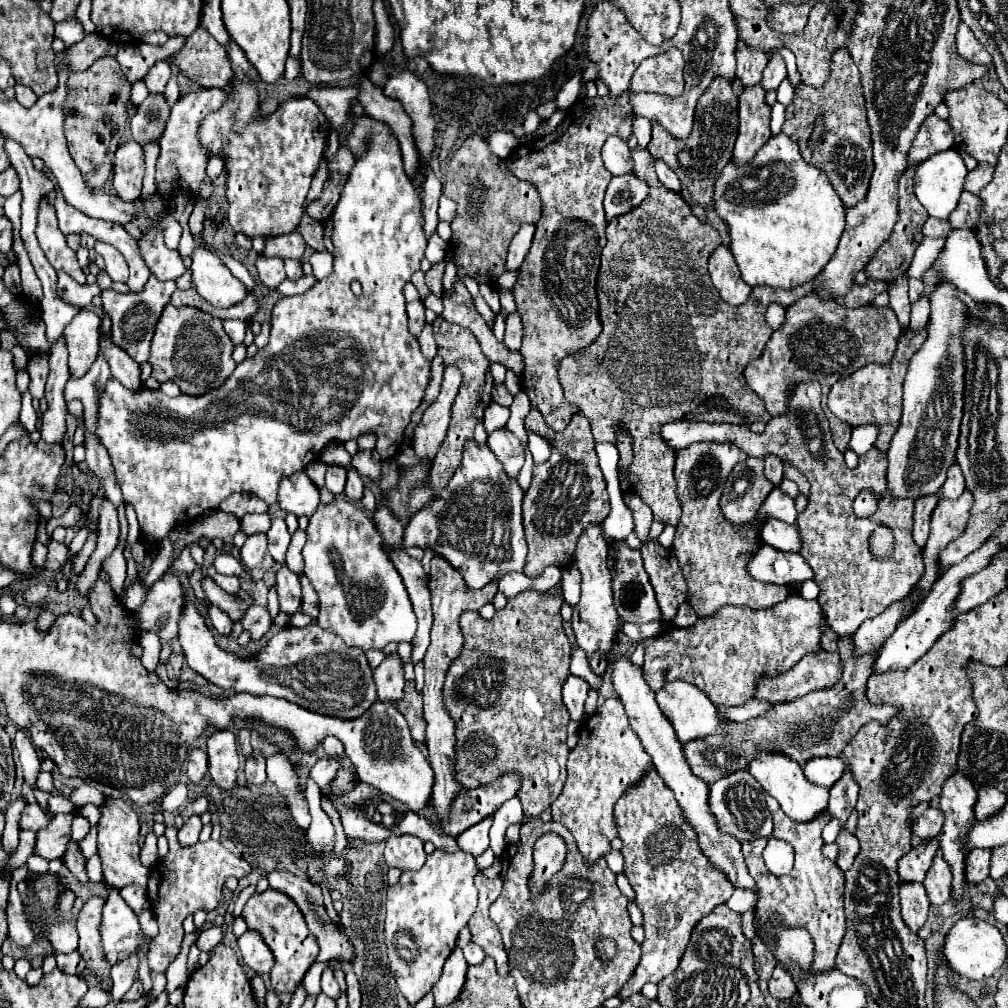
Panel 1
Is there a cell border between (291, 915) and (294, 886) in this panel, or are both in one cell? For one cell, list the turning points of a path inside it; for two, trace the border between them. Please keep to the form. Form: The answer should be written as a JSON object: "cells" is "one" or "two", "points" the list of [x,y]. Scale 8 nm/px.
{"cells":"two","points":[[270,887],[287,894],[289,898],[295,901],[299,910],[303,913],[308,929],[317,939],[320,948],[316,957],[316,963]]}

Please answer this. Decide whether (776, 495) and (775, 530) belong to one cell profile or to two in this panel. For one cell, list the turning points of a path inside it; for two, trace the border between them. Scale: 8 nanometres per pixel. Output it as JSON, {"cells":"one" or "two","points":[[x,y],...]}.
{"cells":"two","points":[[759,532],[772,519],[782,520],[790,525],[795,524]]}

